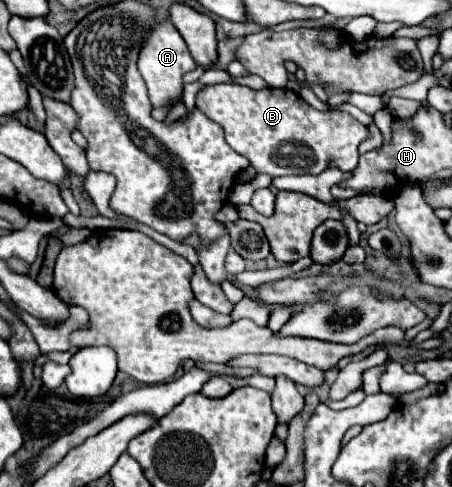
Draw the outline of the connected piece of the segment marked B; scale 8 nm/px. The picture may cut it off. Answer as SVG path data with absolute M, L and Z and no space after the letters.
M218 84L204 86L196 94L196 108L226 132L226 142L250 160L260 174L320 174L334 160L342 172L358 164L358 144L368 138L368 130L342 110L320 112L286 88L252 90L248 86Z

